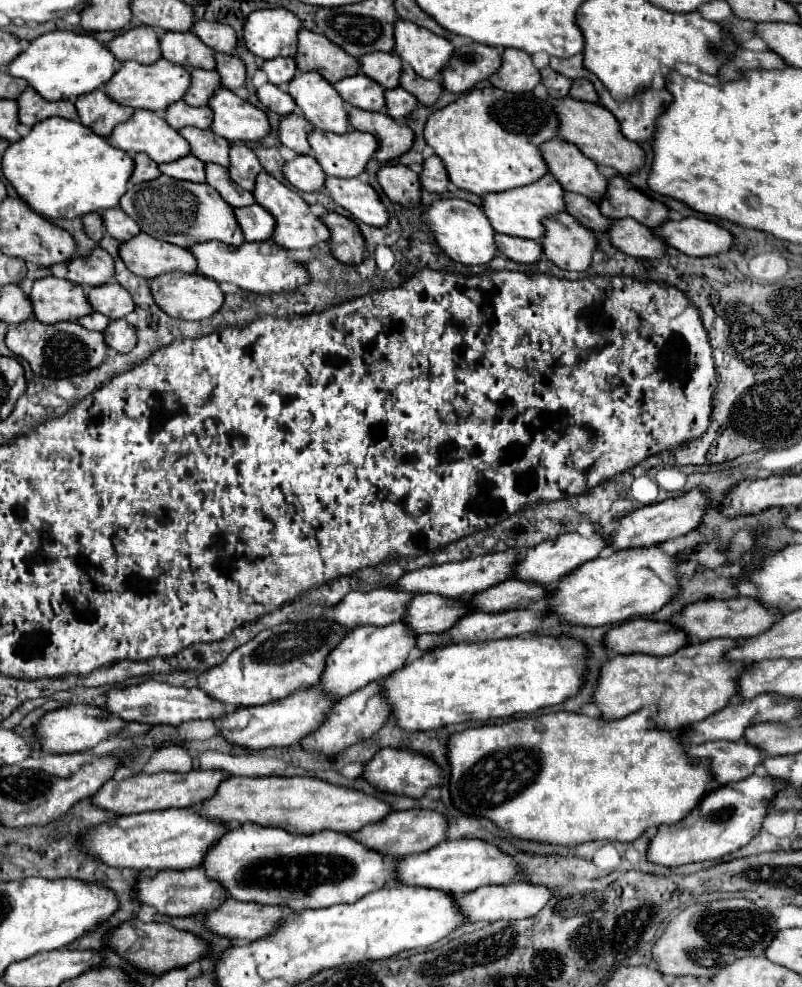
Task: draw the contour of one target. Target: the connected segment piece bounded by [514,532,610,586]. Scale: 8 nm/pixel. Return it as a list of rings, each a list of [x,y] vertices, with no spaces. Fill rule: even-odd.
[[[564,532],[554,540],[544,540],[538,546],[530,548],[518,562],[516,576],[518,580],[528,580],[528,582],[540,582],[540,584],[556,584],[560,582],[568,572],[576,570],[580,564],[594,560],[602,550],[610,546],[610,536],[604,532],[594,532],[590,538],[582,538],[578,532]]]

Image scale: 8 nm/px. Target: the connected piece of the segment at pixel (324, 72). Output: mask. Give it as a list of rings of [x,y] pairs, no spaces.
[[[310,30],[298,32],[298,52],[294,60],[300,72],[316,70],[330,84],[360,72],[356,58],[344,54],[340,46],[332,46],[328,38],[322,38],[322,34]]]

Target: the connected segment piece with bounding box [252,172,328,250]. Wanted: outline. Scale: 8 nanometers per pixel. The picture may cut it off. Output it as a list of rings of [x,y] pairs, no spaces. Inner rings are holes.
[[[260,172],[256,176],[256,186],[254,186],[252,194],[256,198],[256,204],[260,204],[264,210],[268,210],[274,216],[276,228],[274,228],[274,234],[272,234],[272,242],[278,244],[280,248],[300,250],[300,248],[312,248],[314,244],[328,240],[328,228],[320,222],[318,216],[314,216],[308,210],[308,204],[290,186],[278,182],[276,178],[272,178],[266,172]]]

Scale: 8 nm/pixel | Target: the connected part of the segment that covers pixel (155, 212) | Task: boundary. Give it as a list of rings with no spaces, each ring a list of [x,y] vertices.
[[[164,176],[152,182],[130,184],[126,194],[120,198],[120,208],[136,220],[142,232],[180,248],[190,248],[196,242],[174,242],[174,240],[202,240],[202,242],[220,240],[232,246],[240,246],[244,242],[240,226],[236,226],[236,218],[232,218],[232,206],[228,206],[208,184],[180,182]]]

